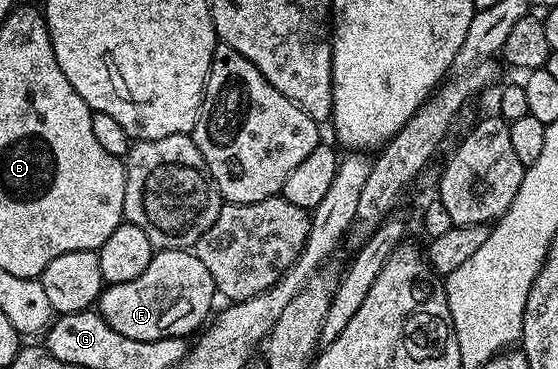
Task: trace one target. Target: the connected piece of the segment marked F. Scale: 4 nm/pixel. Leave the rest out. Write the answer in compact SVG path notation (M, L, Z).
M158 250L136 280L107 285L98 297L96 309L116 332L131 340L186 338L211 317L214 298L214 281L197 254L190 250Z

